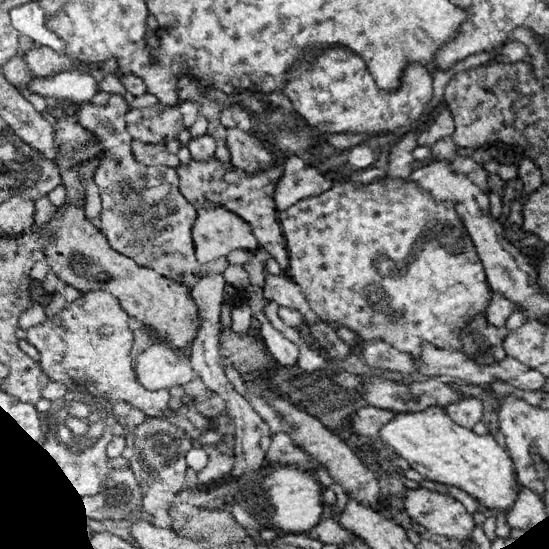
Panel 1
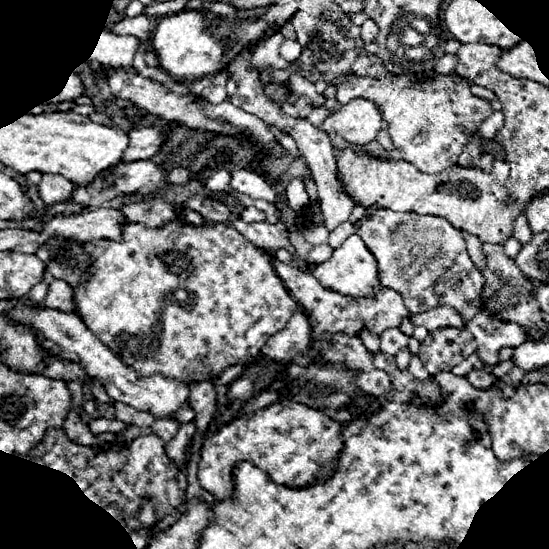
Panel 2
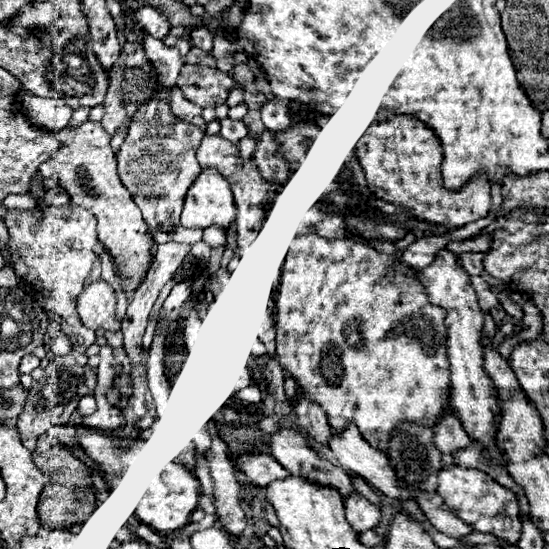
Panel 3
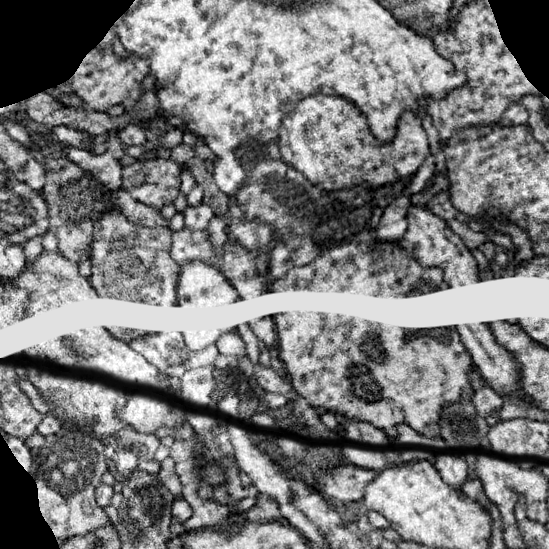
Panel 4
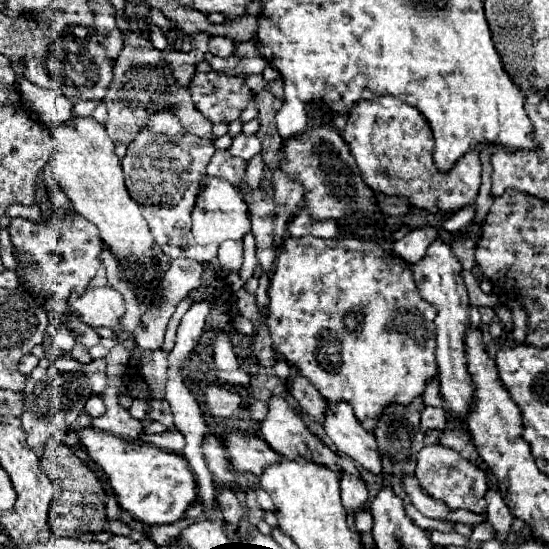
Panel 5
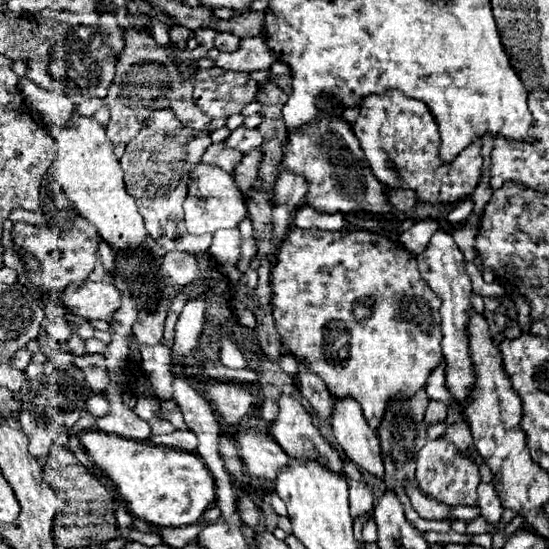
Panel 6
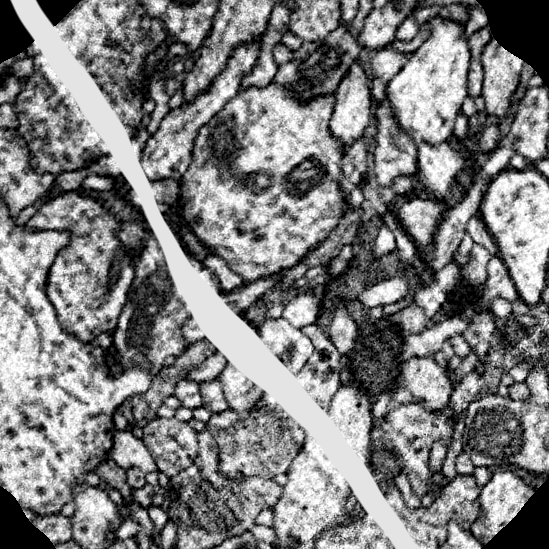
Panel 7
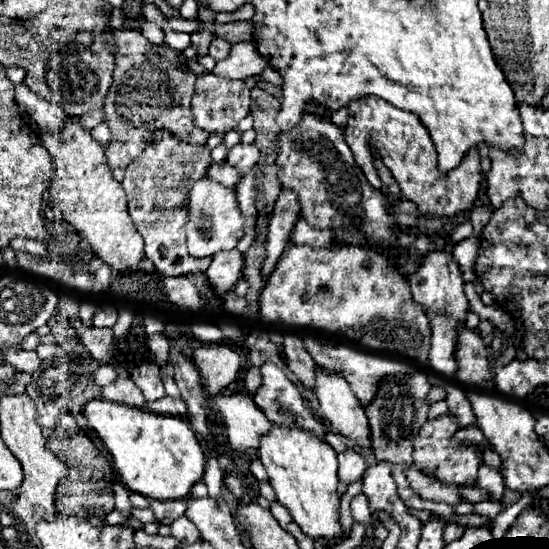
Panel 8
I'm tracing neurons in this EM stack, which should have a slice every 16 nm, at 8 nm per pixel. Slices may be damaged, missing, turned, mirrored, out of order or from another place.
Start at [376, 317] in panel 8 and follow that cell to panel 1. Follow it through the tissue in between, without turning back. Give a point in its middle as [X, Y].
[404, 269]

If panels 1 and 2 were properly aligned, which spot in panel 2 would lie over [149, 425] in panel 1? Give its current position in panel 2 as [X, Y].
[345, 64]

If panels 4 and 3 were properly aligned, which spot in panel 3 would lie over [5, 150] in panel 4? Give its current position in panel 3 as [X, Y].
[96, 16]

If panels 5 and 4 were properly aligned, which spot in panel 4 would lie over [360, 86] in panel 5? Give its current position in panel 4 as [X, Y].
[275, 103]

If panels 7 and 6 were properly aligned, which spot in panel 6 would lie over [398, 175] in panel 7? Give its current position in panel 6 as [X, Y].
[277, 414]

